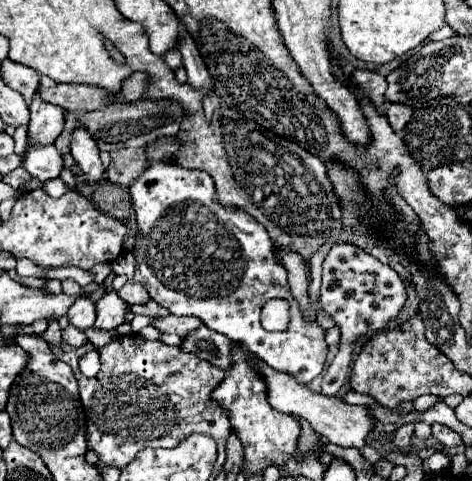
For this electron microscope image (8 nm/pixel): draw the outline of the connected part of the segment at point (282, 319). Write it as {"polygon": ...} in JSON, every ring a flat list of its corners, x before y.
{"polygon":[[283,299,267,301,263,307,263,327,267,331,283,331,289,323,289,303]]}

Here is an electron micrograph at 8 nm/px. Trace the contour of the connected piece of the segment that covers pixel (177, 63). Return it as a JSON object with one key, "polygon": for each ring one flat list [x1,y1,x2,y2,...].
{"polygon":[[175,45,173,49,169,49,169,51,163,55,163,59,165,59,165,63,167,63,173,71,183,65,183,59,181,59,181,53,177,51,177,45]]}

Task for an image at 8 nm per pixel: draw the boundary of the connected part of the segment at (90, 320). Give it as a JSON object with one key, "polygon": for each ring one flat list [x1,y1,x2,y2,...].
{"polygon":[[83,293,81,297,75,299,73,307,69,307,69,311,67,311,67,317,69,317,69,323,73,327,77,327,79,331,93,327,93,323,95,323,95,303,91,301,89,293]]}

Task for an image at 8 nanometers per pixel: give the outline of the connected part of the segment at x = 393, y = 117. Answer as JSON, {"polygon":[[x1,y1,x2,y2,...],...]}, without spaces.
{"polygon":[[391,103,391,105,387,105,387,113,385,113,385,115,387,115,391,127,393,127,395,131,399,131,399,129,403,129,405,123,409,121,411,109,405,107,403,103]]}

